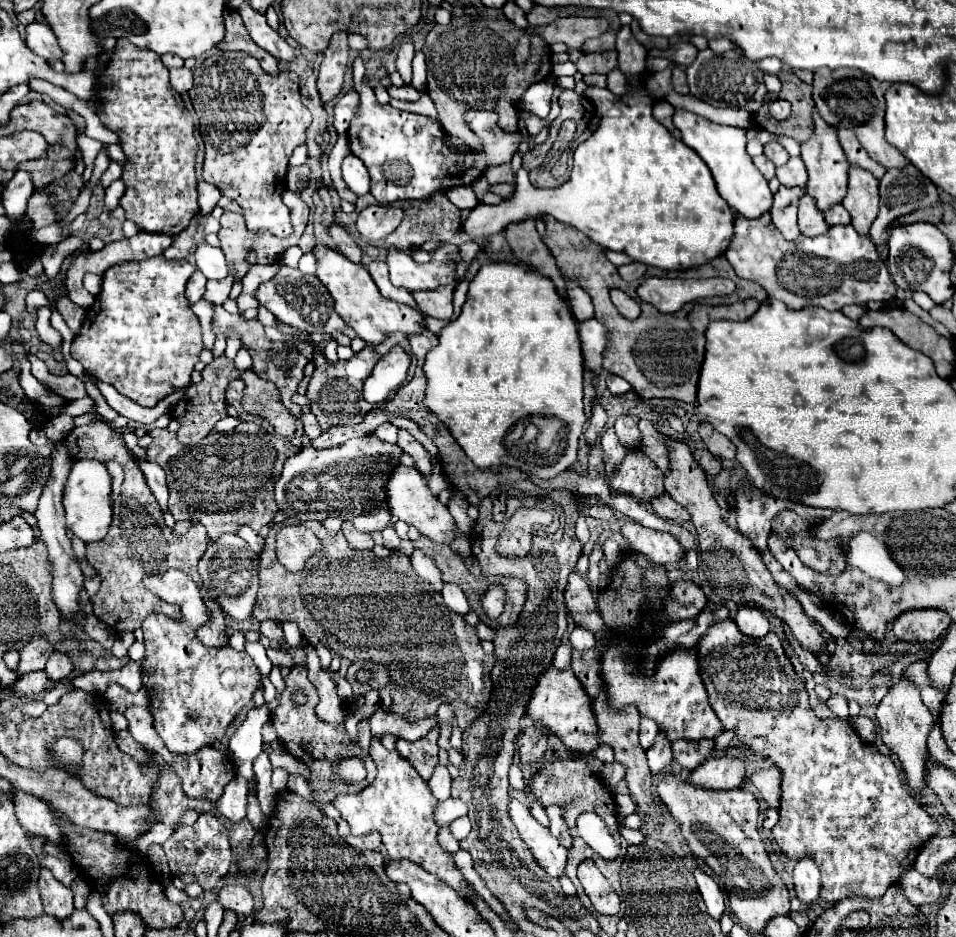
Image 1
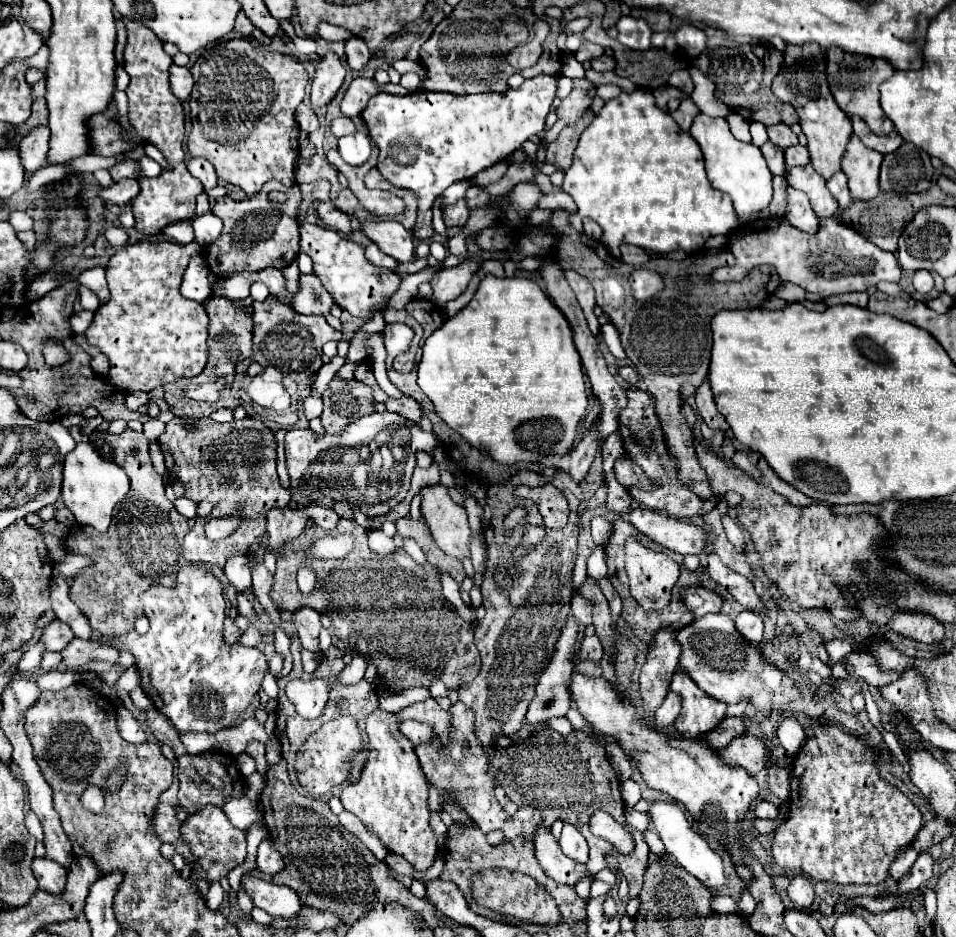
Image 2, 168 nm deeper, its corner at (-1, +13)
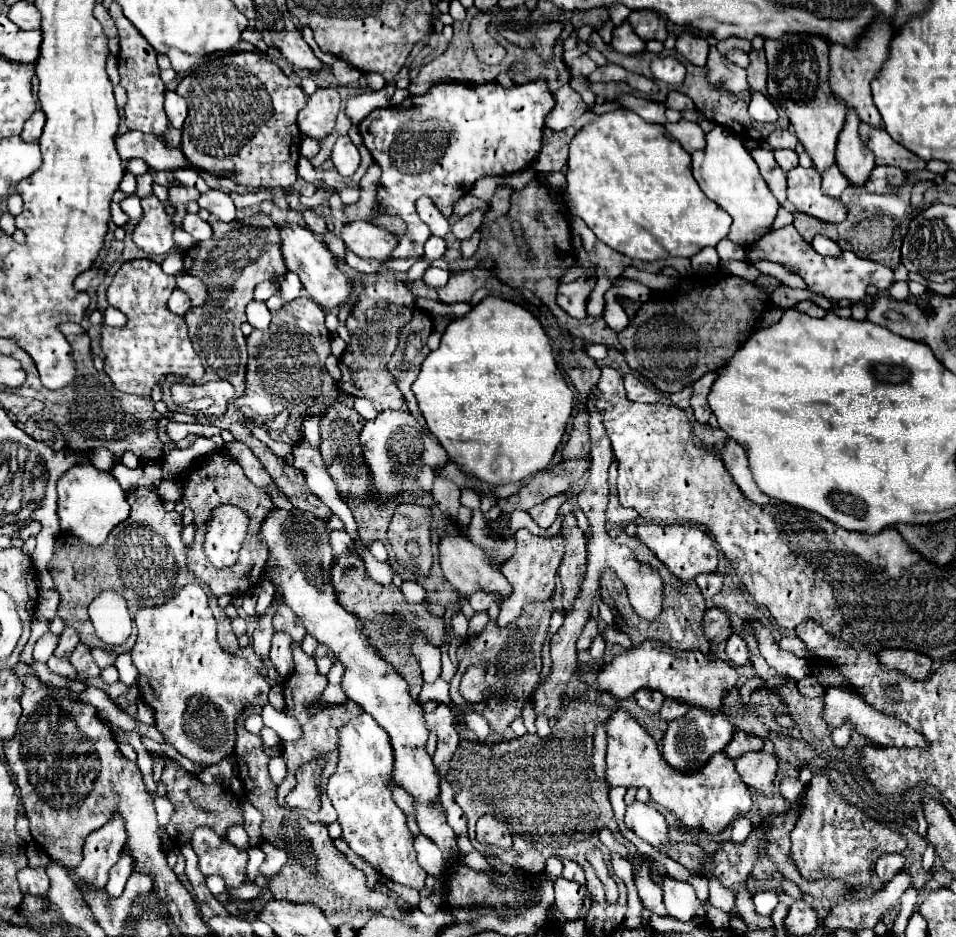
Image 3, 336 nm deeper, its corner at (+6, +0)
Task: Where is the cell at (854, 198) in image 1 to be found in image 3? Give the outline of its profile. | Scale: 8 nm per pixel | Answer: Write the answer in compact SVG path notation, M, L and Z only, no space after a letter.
M848 110L844 128L836 144L836 164L840 166L840 170L850 180L852 186L864 186L872 168L876 166L872 150L868 150L868 146L860 142L858 124L860 118L856 118L856 112Z

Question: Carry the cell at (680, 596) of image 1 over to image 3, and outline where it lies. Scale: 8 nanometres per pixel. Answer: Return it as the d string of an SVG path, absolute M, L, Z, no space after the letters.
M710 608L704 612L704 634L712 644L722 644L732 636L730 616L720 608Z

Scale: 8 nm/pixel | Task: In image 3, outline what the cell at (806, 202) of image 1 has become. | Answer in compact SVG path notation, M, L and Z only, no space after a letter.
M796 166L788 172L788 200L796 210L824 222L842 222L846 218L846 206L822 194L820 174L814 168Z

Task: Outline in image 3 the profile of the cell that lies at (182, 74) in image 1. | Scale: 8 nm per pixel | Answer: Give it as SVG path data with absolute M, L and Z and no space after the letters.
M166 92L166 114L168 114L168 120L174 128L182 128L186 116L188 116L188 106L186 106L186 100L182 96L178 96L176 92Z

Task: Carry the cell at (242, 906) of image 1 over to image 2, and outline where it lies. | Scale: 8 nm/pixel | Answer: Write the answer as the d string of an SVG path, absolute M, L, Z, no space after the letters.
M249 873L241 877L241 887L251 897L253 905L267 911L271 917L295 917L301 909L299 897L291 887L273 885L269 881L257 879Z

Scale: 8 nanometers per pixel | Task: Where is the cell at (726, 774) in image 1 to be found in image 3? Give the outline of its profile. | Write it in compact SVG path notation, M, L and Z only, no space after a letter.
M750 752L736 760L736 772L748 788L766 796L774 796L774 778L778 772L778 758L766 752Z

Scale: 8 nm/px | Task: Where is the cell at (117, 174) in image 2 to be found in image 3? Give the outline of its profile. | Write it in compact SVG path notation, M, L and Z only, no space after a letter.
M142 174L136 178L138 180L138 188L136 188L136 196L144 198L148 194L152 194L152 176L150 174Z

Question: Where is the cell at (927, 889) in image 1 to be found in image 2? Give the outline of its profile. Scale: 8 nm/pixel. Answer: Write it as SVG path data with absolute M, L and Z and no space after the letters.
M907 847L907 849L899 851L899 855L897 855L895 863L893 863L893 865L891 865L891 869L889 869L891 877L893 877L895 881L903 879L903 877L905 877L905 875L911 871L911 865L915 863L917 855L919 855L919 853L917 853L913 847Z

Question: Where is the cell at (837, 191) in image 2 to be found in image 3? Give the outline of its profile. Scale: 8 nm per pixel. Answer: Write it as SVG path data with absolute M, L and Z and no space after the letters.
M836 164L830 166L830 170L824 170L822 174L822 192L826 196L834 196L834 198L840 198L842 190L848 186L848 178L840 172L840 168Z

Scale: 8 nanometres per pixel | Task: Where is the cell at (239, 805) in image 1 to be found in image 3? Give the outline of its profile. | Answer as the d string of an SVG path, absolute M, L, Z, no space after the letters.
M232 826L228 830L228 842L232 842L236 848L242 848L246 850L250 844L248 844L248 834L244 832L242 826Z

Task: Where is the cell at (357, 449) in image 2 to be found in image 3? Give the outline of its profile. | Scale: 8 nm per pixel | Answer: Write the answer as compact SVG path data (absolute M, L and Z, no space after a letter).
M384 410L374 420L368 420L360 434L364 460L370 466L374 488L380 492L380 500L394 498L406 478L416 478L422 466L440 468L448 464L448 456L432 436L426 434L422 424L408 410Z

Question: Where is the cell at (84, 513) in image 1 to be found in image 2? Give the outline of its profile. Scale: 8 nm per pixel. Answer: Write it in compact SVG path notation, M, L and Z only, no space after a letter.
M77 443L77 447L65 457L61 497L65 507L75 515L77 523L91 525L97 531L107 531L113 517L113 507L125 497L127 491L127 473L115 461L103 459L91 443Z

